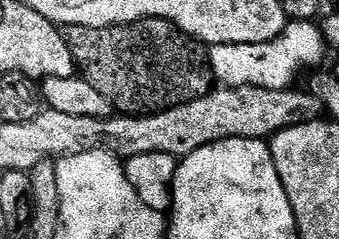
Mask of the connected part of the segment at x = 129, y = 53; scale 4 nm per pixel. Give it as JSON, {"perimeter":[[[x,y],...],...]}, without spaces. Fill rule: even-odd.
{"perimeter":[[[139,19],[133,23],[117,23],[114,27],[69,27],[66,38],[79,74],[98,93],[112,100],[117,112],[125,115],[157,115],[159,111],[198,101],[213,90],[214,68],[208,60],[209,48],[165,19]]]}

